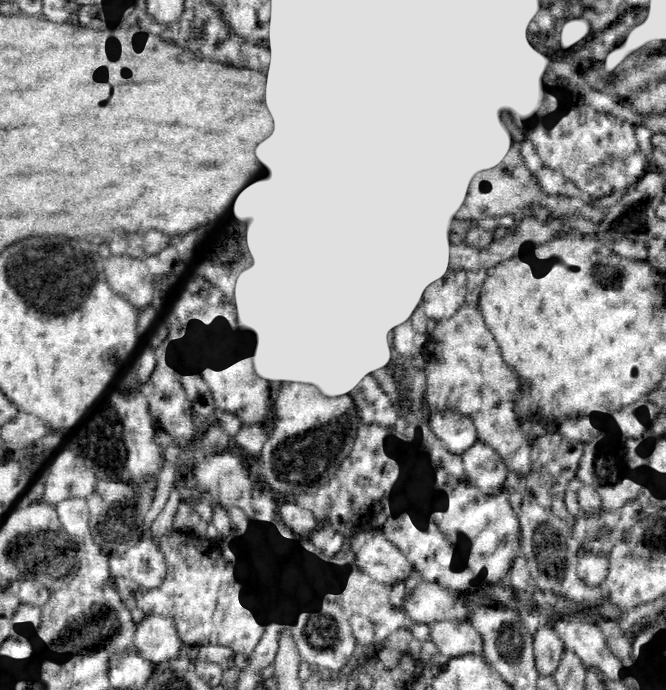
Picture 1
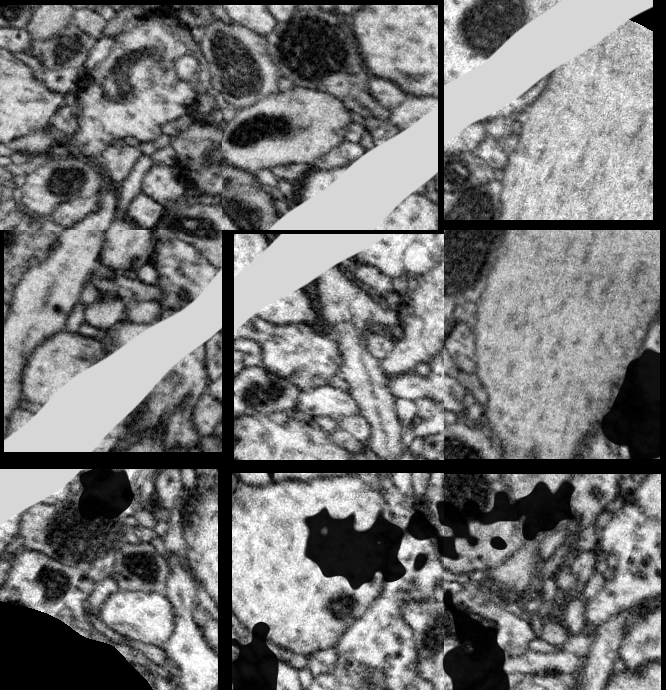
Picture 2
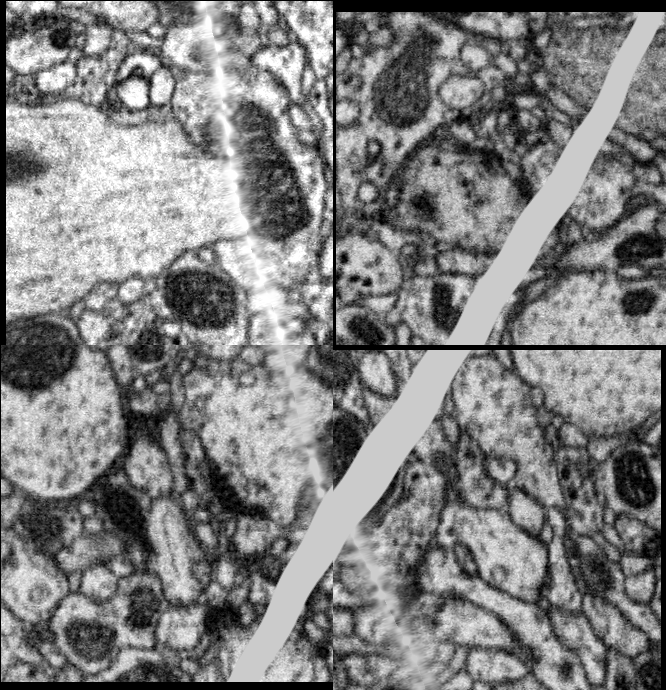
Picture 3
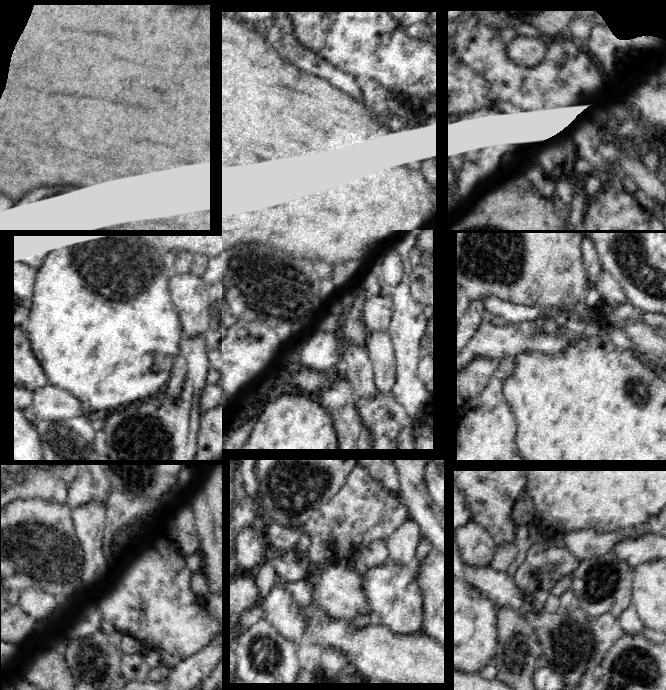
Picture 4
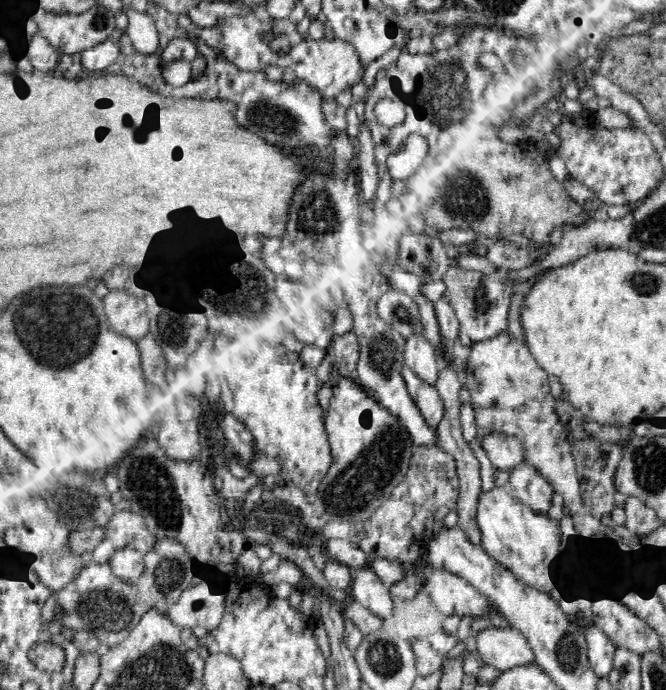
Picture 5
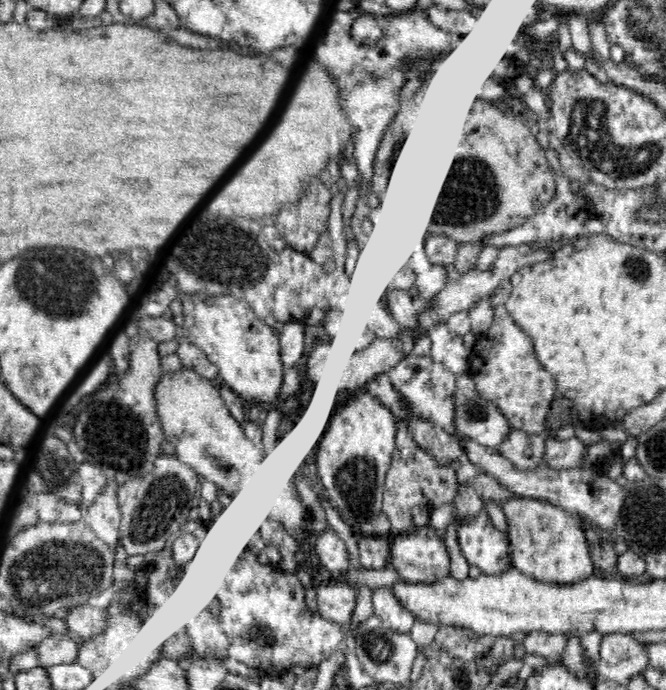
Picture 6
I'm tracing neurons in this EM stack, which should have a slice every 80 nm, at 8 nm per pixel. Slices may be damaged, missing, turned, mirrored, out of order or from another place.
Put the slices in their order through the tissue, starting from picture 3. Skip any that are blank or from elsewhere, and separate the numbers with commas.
3, 5, 1, 4, 6, 2

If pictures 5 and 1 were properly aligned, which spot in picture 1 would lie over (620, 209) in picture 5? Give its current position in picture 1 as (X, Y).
(594, 201)

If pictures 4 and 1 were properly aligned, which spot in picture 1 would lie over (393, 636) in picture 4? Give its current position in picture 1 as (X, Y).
(434, 581)

